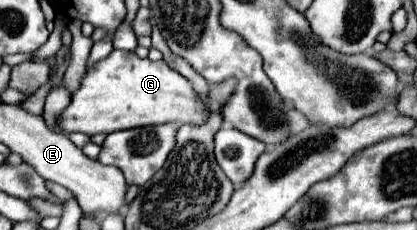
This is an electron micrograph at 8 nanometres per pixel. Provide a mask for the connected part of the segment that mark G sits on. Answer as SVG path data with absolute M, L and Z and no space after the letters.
M114 50L108 58L100 60L94 68L88 68L80 88L72 96L70 106L60 118L62 132L82 132L88 136L110 134L126 128L140 128L152 124L204 124L210 112L220 108L234 94L236 80L228 78L218 86L210 86L208 96L202 100L192 84L176 70L168 68L164 60L142 60L134 52Z

